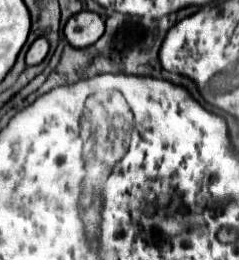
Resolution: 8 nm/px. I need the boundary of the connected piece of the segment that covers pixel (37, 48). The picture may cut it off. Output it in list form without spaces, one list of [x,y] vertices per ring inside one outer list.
[[[44,36],[38,38],[38,40],[30,46],[30,50],[28,50],[28,54],[26,54],[26,62],[28,62],[28,66],[32,66],[32,64],[40,64],[40,62],[46,58],[48,50],[50,50],[48,40],[46,40]]]

